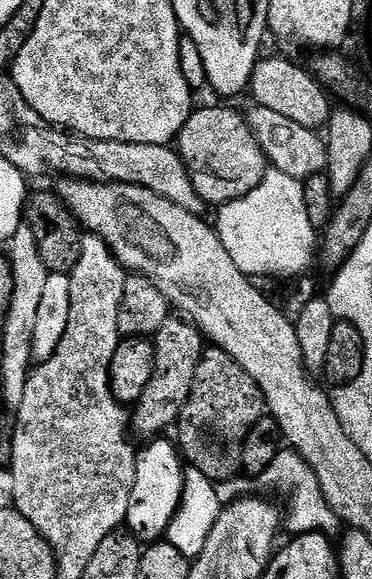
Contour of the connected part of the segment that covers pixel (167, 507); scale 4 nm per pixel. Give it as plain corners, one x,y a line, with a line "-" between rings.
151,439
144,449
138,450
135,458
135,482
129,494
129,511
126,528
140,543
159,543
167,536
167,528
173,523
179,505
182,503
183,487
186,481
185,461
174,440

